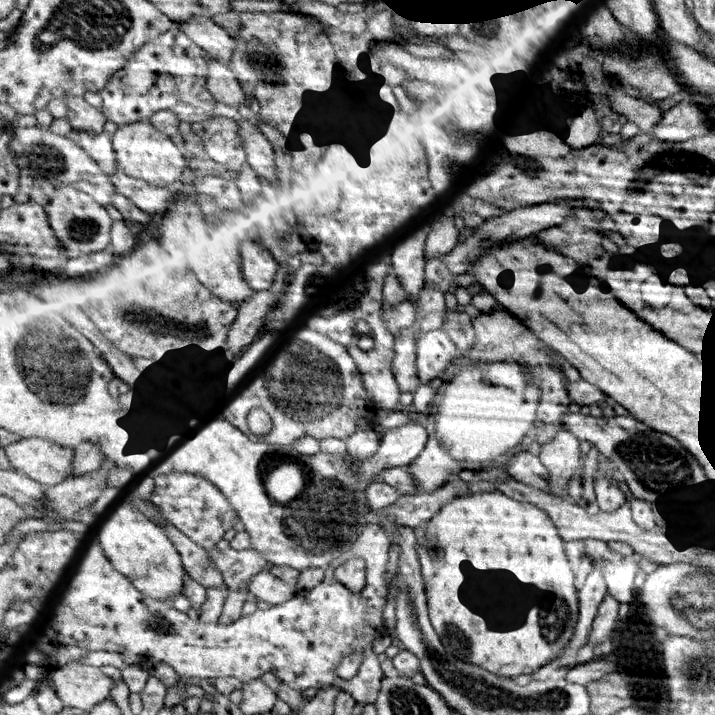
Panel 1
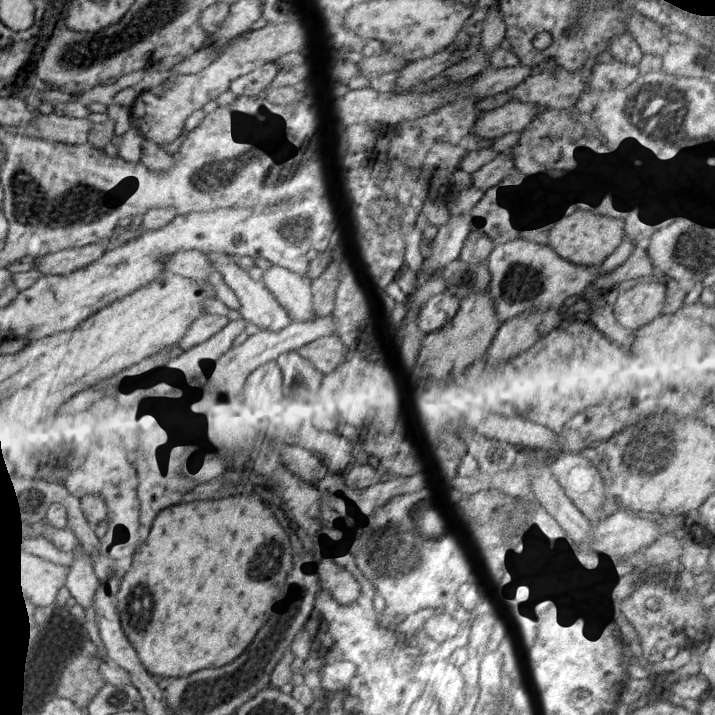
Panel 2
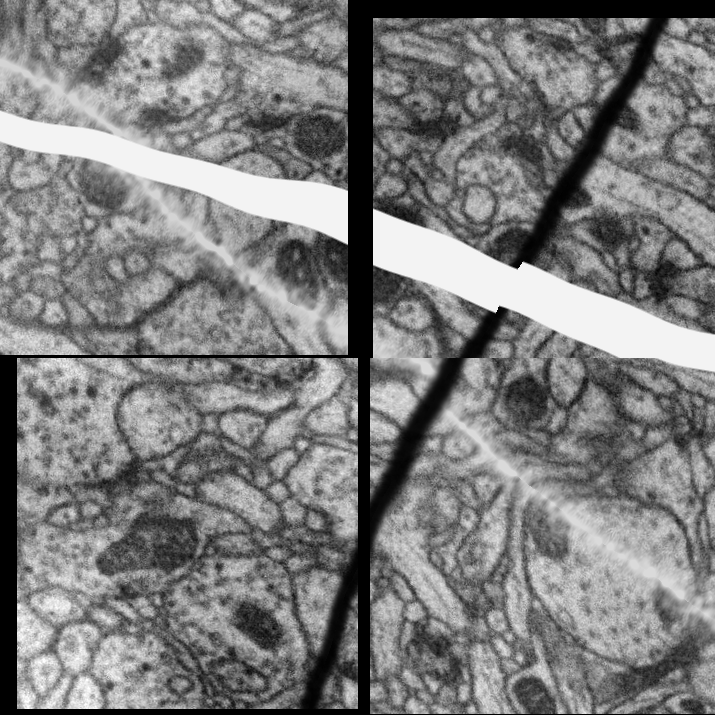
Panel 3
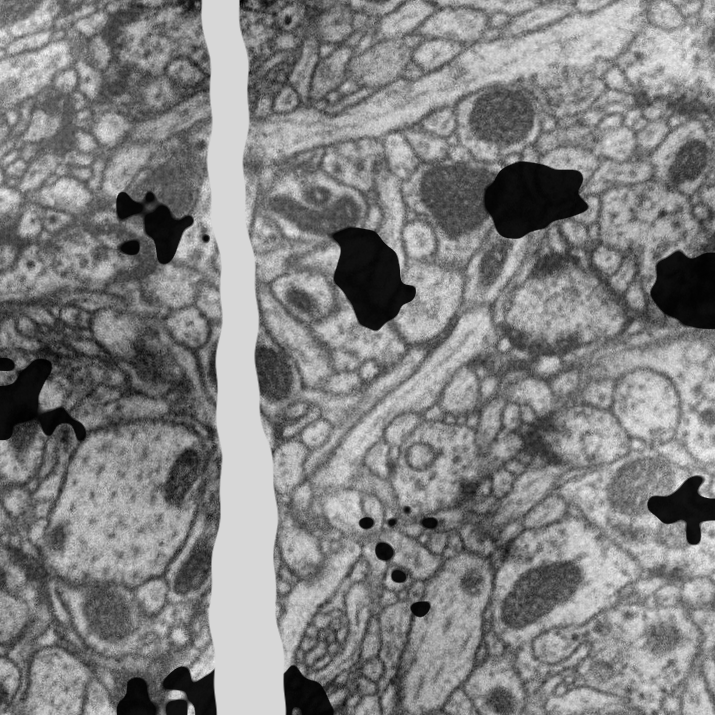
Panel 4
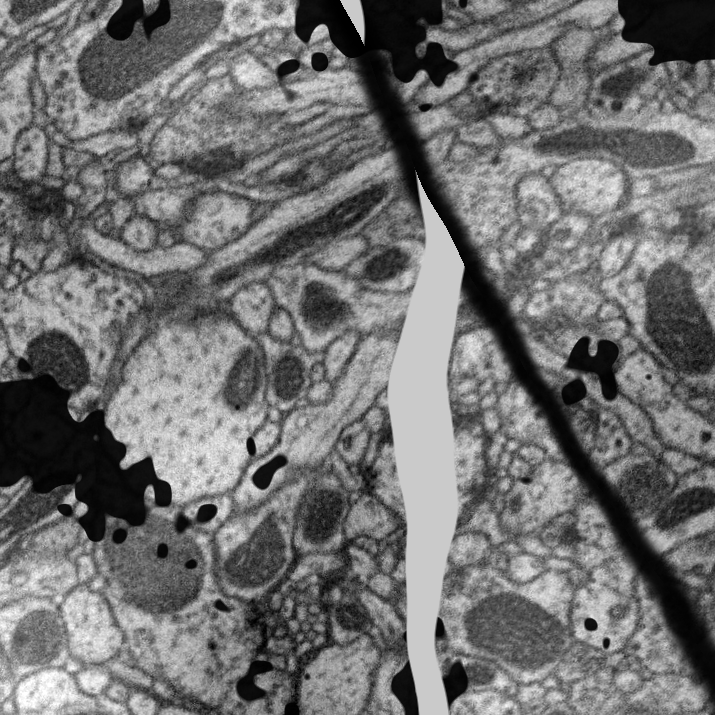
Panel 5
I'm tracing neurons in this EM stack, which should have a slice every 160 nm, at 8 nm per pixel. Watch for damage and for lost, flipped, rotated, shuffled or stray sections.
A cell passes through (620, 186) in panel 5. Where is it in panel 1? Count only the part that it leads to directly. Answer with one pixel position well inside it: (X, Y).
(141, 151)

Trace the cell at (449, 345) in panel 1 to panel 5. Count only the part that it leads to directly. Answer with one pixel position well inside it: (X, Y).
(252, 307)

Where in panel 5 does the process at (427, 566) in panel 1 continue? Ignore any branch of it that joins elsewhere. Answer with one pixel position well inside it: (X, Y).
(182, 426)

